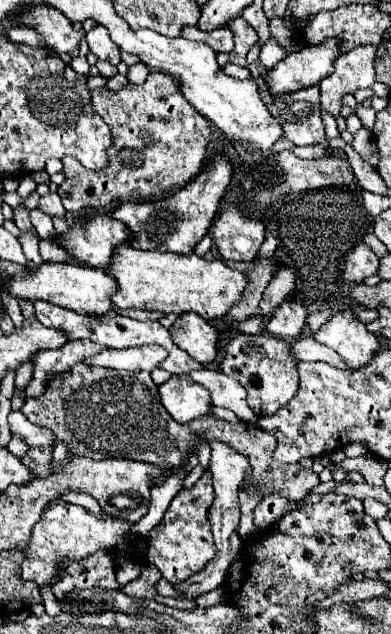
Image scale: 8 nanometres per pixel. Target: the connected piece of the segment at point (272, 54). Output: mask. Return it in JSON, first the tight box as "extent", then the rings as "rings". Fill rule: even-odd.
{"extent":[258,37,284,71],"rings":[[[270,37],[270,41],[268,41],[266,45],[262,45],[258,59],[264,63],[264,67],[266,67],[266,71],[268,71],[268,69],[272,69],[274,63],[280,61],[280,53],[284,53],[284,49]]]}

